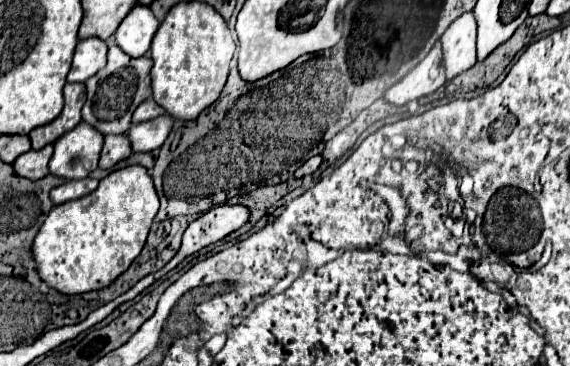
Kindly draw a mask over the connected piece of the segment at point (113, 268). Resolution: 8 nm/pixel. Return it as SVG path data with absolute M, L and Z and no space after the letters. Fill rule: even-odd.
M129 165L111 171L93 193L55 205L47 215L33 241L41 279L61 293L83 293L109 285L143 249L157 211L159 197L147 167Z

